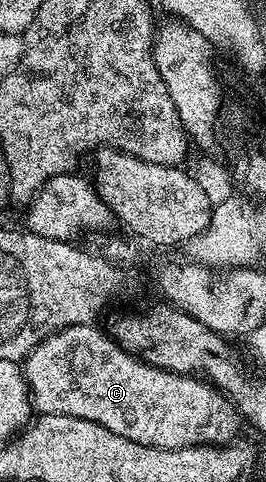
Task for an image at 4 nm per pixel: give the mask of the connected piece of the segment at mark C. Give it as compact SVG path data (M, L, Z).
M66 326L27 355L27 384L40 411L93 420L125 440L162 450L221 446L240 437L239 409L223 391L202 377L163 370L144 361L97 327Z

